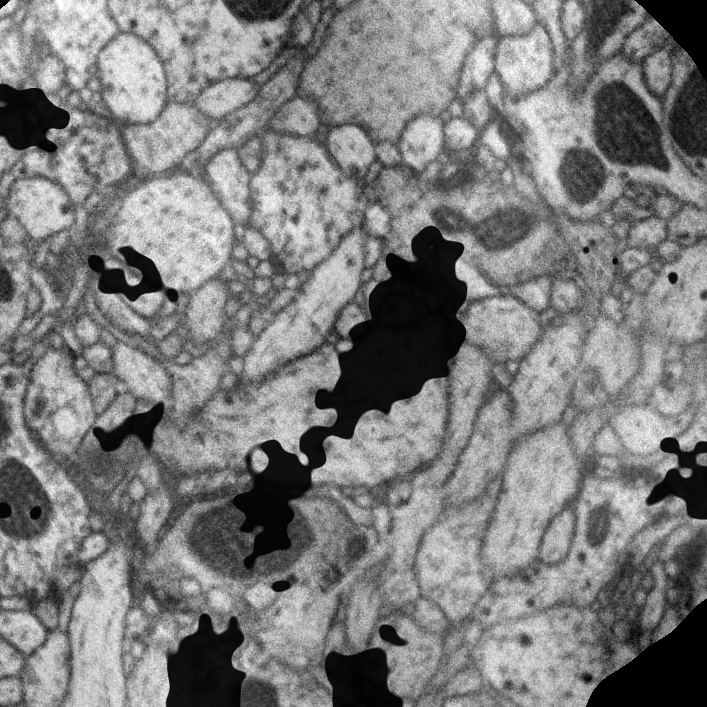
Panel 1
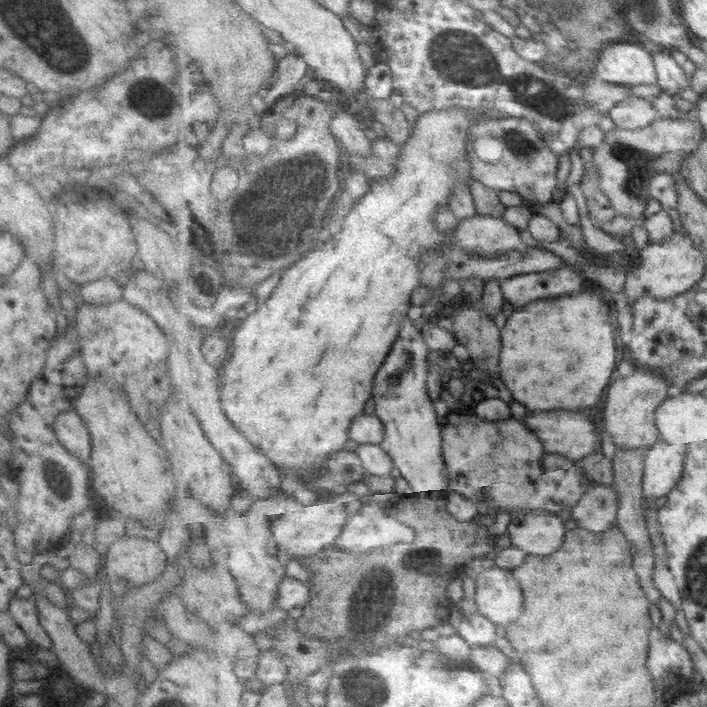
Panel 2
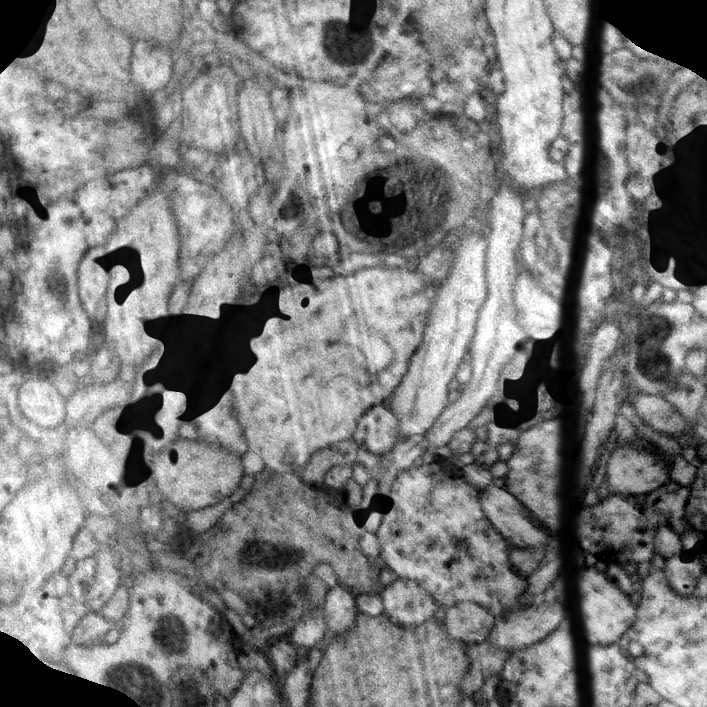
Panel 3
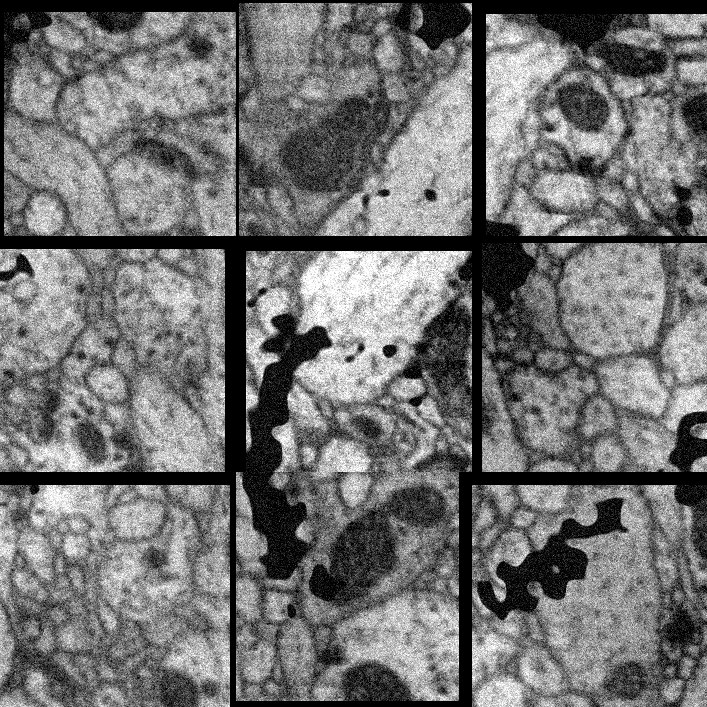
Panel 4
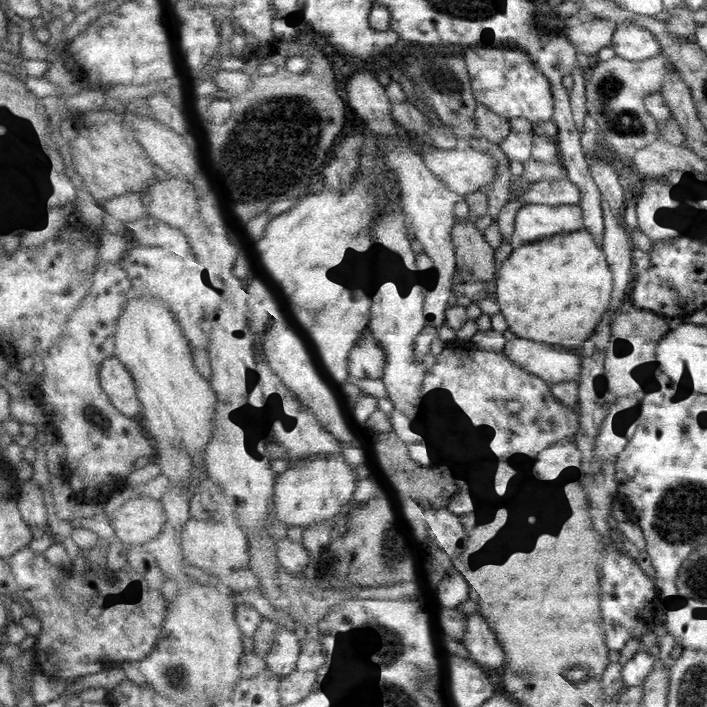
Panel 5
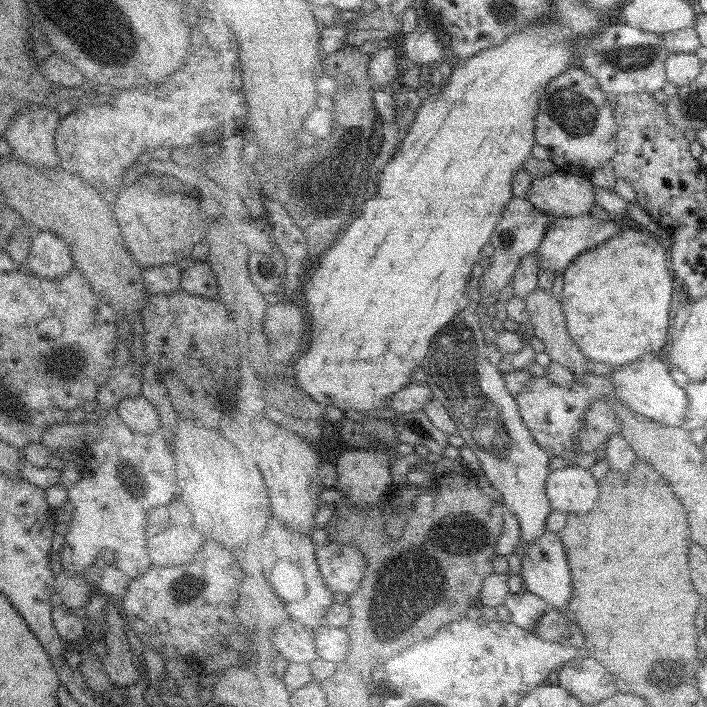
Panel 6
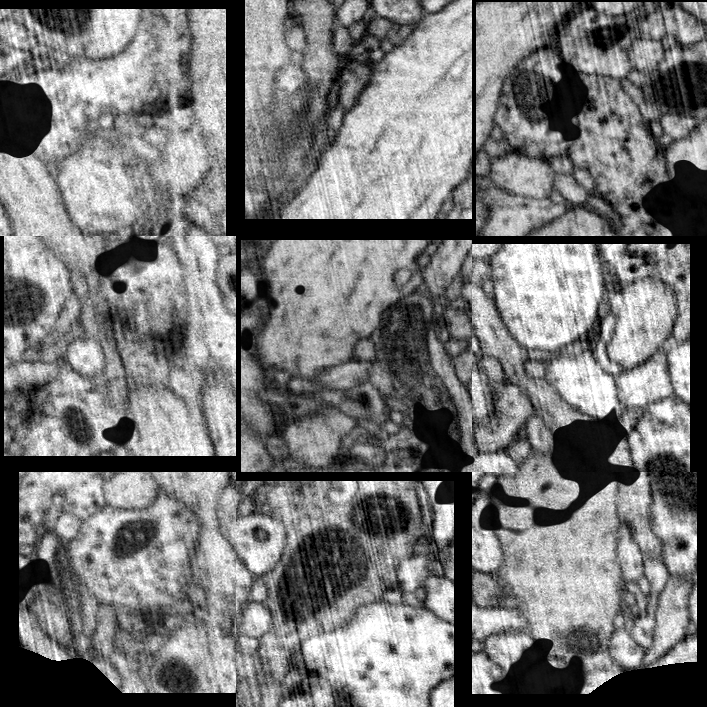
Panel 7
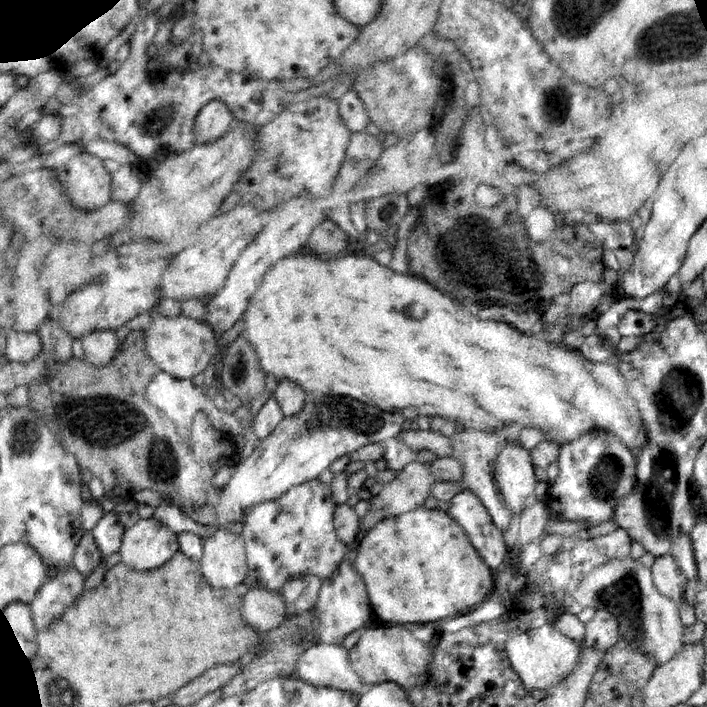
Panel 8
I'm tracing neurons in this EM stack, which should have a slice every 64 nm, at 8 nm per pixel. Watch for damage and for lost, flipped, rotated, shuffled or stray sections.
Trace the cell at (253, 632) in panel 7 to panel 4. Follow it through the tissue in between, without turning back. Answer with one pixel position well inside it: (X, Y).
(280, 607)

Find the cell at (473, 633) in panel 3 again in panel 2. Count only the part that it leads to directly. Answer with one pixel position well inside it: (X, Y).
(598, 511)

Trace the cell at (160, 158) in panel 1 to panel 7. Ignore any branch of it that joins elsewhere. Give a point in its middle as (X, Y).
(650, 311)

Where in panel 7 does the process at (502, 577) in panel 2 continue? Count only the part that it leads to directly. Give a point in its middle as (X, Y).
(476, 541)

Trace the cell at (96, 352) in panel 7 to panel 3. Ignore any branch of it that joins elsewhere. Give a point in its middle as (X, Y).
(92, 274)

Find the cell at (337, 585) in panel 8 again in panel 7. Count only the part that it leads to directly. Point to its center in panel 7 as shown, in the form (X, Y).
(579, 380)

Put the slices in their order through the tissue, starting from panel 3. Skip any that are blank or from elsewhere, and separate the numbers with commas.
3, 5, 1, 2, 8, 4, 6, 7

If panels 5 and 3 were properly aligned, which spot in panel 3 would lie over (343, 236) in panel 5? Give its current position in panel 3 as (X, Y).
(412, 313)

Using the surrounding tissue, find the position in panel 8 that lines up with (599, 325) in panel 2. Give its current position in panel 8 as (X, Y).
(456, 600)

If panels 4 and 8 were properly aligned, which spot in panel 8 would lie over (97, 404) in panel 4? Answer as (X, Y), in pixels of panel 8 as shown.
(190, 118)

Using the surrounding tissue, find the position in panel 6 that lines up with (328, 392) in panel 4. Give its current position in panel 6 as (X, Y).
(338, 408)

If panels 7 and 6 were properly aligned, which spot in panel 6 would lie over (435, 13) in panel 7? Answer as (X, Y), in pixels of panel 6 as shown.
(467, 57)

